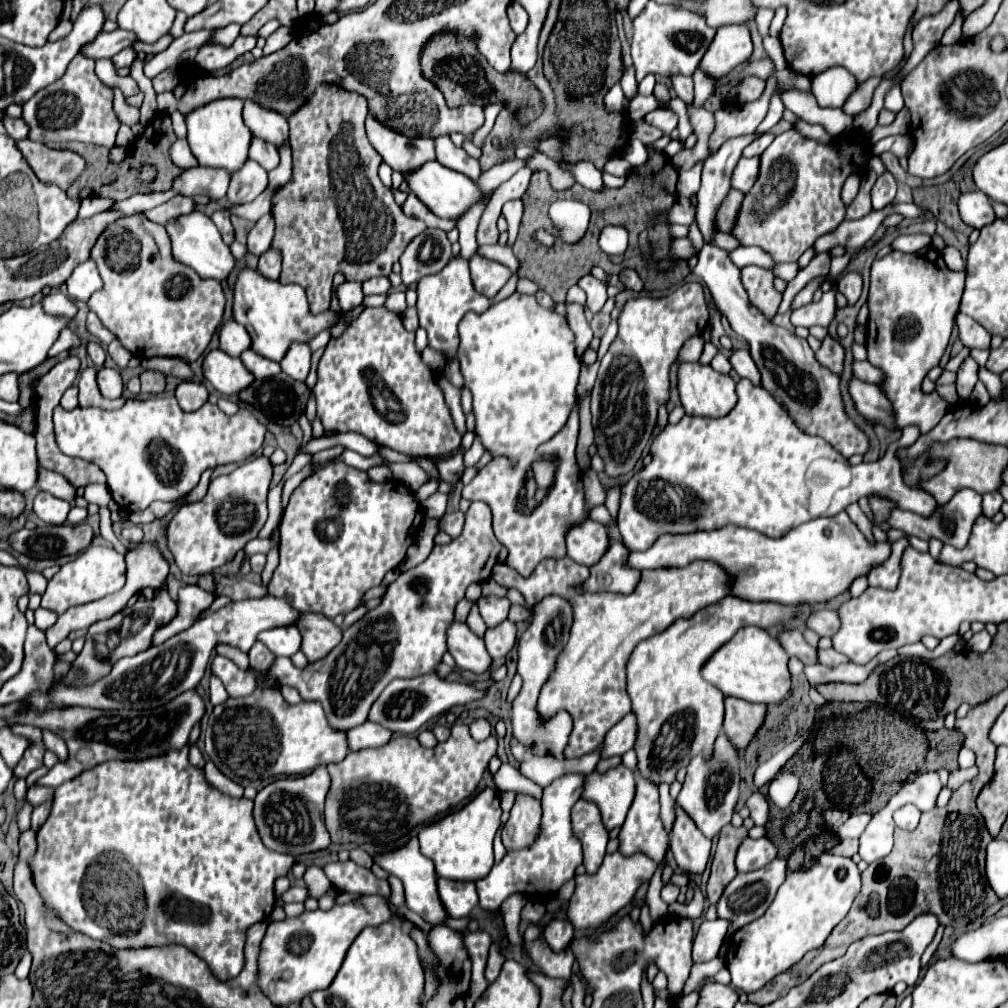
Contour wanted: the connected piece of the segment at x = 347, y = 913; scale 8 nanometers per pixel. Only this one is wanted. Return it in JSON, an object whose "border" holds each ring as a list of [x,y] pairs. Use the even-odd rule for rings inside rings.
{"border":[[[364,895],[346,905],[334,905],[330,911],[304,911],[298,917],[286,917],[268,925],[258,953],[258,987],[276,1007],[300,1003],[306,995],[326,989],[358,933],[368,925],[390,921],[390,907],[380,895]]]}

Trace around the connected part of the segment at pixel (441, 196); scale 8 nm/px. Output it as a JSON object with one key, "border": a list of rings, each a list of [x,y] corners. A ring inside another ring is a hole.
{"border":[[[426,161],[418,169],[404,173],[404,181],[410,185],[410,191],[438,217],[452,217],[458,219],[460,213],[464,213],[474,201],[480,199],[480,191],[474,185],[472,179],[466,175],[460,175],[458,171],[452,171],[438,161]]]}

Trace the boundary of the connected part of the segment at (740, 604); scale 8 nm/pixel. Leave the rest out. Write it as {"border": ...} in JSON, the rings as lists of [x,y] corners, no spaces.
{"border":[[[726,597],[716,605],[698,611],[690,619],[678,619],[660,635],[640,641],[626,663],[626,693],[636,715],[638,733],[634,751],[638,765],[634,773],[654,785],[672,783],[680,767],[688,767],[690,759],[704,755],[710,759],[714,741],[722,729],[724,695],[702,679],[700,667],[704,659],[718,651],[740,627],[770,627],[788,621],[796,613],[794,607],[780,603],[754,603],[738,597]]]}

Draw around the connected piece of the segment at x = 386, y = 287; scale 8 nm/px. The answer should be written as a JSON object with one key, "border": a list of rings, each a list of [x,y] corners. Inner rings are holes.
{"border":[[[372,277],[362,283],[362,291],[364,295],[382,295],[390,291],[390,283],[386,277]]]}

